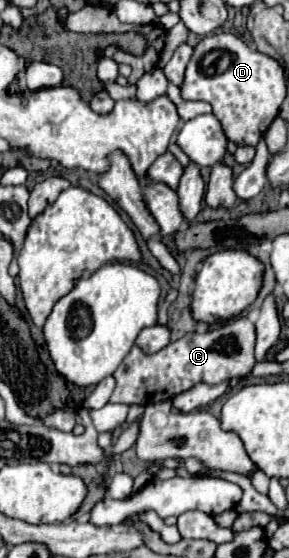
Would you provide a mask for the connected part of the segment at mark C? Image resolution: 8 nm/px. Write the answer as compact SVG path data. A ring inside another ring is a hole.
M237 318L231 324L225 324L211 332L191 332L183 338L169 342L163 350L155 354L143 354L139 346L133 346L125 360L115 370L113 378L117 382L111 402L115 404L151 404L161 400L171 400L173 396L189 390L199 382L219 384L227 378L245 376L253 364L253 346L255 346L255 326L247 318Z

